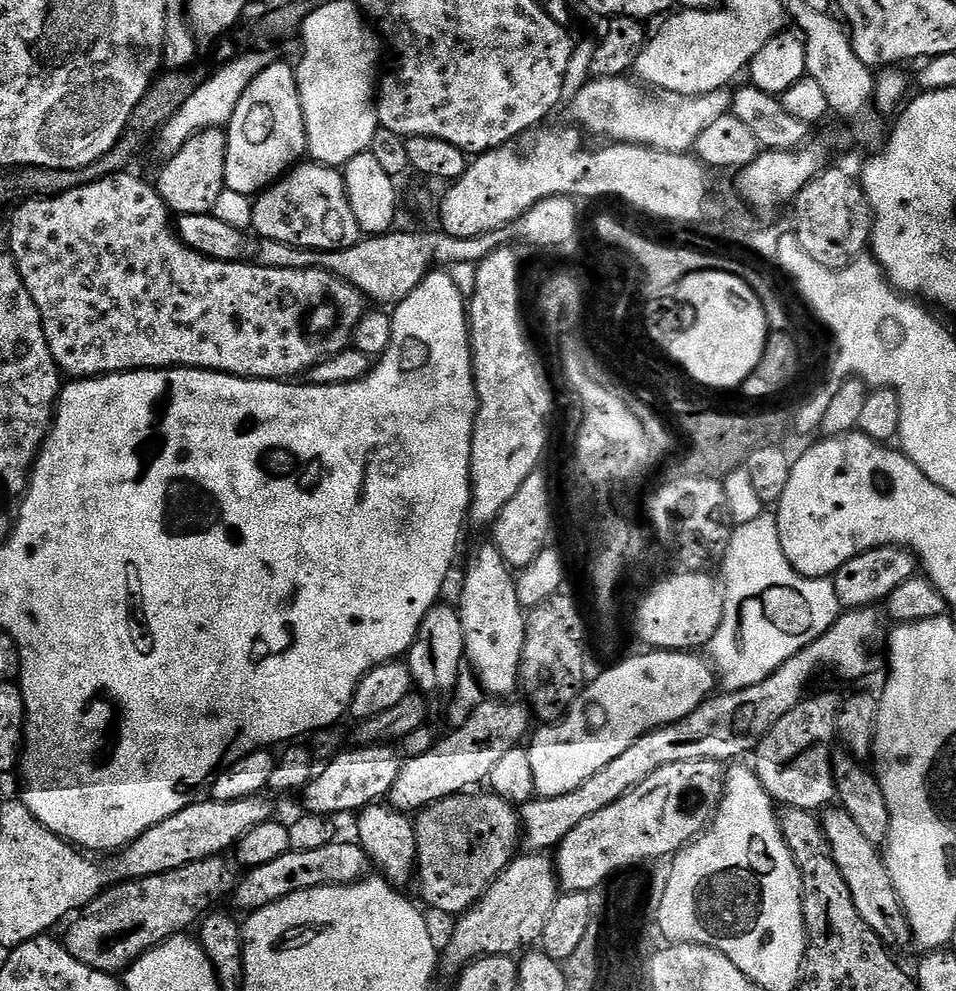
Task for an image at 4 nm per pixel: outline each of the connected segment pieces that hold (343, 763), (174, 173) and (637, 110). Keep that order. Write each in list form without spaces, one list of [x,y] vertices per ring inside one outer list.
[[[390,744],[352,746],[341,750],[320,768],[321,772],[319,769],[313,775],[312,781],[304,788],[303,811],[333,818],[340,818],[343,812],[359,813],[361,808],[369,808],[391,793],[394,782],[398,782],[401,763],[401,753]]]
[[[207,128],[191,136],[174,155],[167,157],[168,165],[161,170],[160,177],[155,177],[154,183],[169,212],[185,216],[213,211],[219,195],[225,190],[227,149],[227,131]]]
[[[624,76],[592,78],[570,103],[572,116],[577,120],[573,121],[585,133],[605,136],[603,139],[608,142],[644,144],[663,152],[688,154],[695,149],[702,130],[732,111],[734,96],[728,88],[701,96],[679,96],[673,92],[649,94],[639,83],[631,84],[628,80]]]

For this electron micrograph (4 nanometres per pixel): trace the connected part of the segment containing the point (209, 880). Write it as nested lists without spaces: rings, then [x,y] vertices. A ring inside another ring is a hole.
[[[223,855],[211,856],[166,874],[125,880],[123,884],[109,887],[67,925],[68,933],[62,936],[64,947],[71,956],[78,958],[78,962],[94,970],[123,973],[151,948],[157,948],[173,936],[187,933],[187,928],[203,920],[219,905],[216,904],[219,900],[227,896],[229,899],[235,893],[238,872],[224,859]]]

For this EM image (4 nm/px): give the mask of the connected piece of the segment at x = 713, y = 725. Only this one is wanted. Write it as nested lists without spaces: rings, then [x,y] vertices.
[[[876,606],[849,608],[841,611],[840,617],[832,623],[830,630],[826,630],[826,634],[822,634],[817,640],[810,642],[810,646],[806,646],[801,652],[794,654],[794,658],[790,658],[778,670],[774,670],[774,674],[770,674],[770,678],[737,692],[725,691],[724,696],[713,695],[702,701],[698,710],[694,710],[686,718],[646,733],[634,742],[634,746],[630,746],[630,750],[626,750],[626,754],[618,754],[618,758],[614,758],[614,762],[610,762],[610,766],[598,770],[598,774],[594,774],[594,778],[586,778],[586,782],[582,782],[582,786],[578,786],[578,790],[570,790],[570,794],[561,796],[536,796],[530,802],[519,805],[522,840],[525,845],[528,843],[527,851],[548,854],[559,848],[560,843],[566,838],[566,834],[570,834],[570,830],[574,830],[574,826],[578,826],[578,822],[586,822],[586,818],[590,818],[590,814],[598,814],[602,810],[606,810],[606,806],[618,802],[618,798],[622,798],[630,790],[634,790],[642,782],[646,782],[646,778],[650,778],[650,774],[654,774],[662,766],[670,766],[674,762],[698,762],[699,760],[736,762],[739,761],[736,760],[739,756],[744,756],[747,752],[749,755],[759,744],[760,739],[772,729],[774,722],[778,722],[778,718],[782,718],[782,714],[786,714],[805,699],[804,675],[816,676],[820,671],[833,672],[834,675],[841,676],[844,680],[860,680],[863,676],[870,675],[876,668],[876,660],[872,657],[872,643],[880,635],[882,635],[881,637],[885,635],[884,624],[886,625],[885,613]]]

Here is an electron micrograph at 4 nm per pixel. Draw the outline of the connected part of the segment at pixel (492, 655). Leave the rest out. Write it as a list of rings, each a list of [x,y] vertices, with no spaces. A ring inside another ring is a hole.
[[[495,543],[480,544],[468,560],[468,573],[460,588],[458,611],[464,631],[467,663],[472,664],[482,687],[492,698],[508,698],[521,683],[520,663],[526,642],[528,617],[525,605],[518,602],[516,576],[508,567]]]

